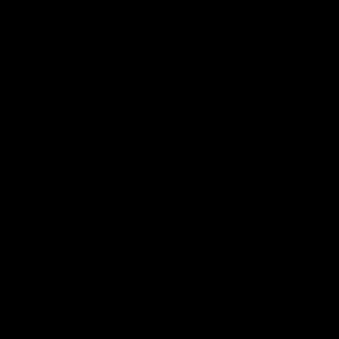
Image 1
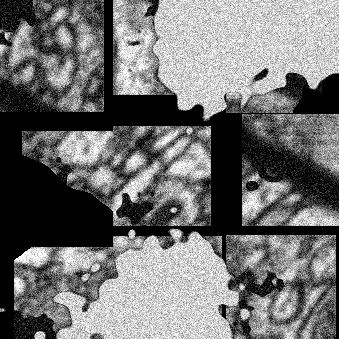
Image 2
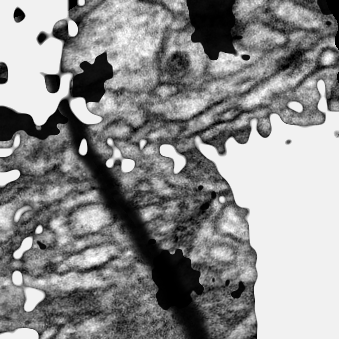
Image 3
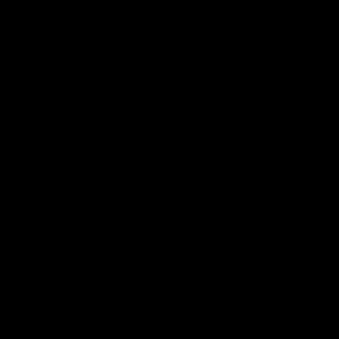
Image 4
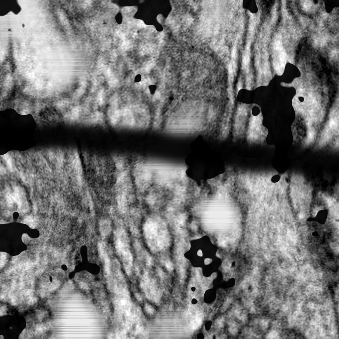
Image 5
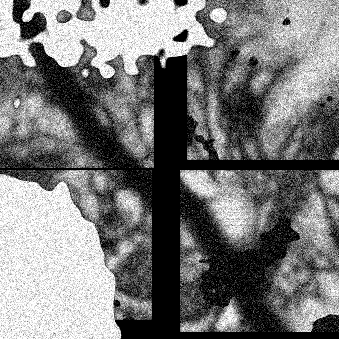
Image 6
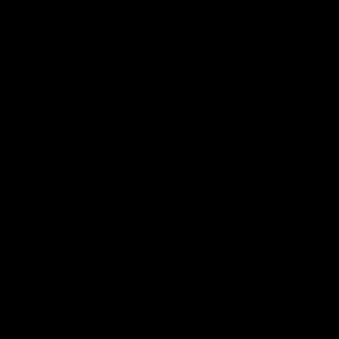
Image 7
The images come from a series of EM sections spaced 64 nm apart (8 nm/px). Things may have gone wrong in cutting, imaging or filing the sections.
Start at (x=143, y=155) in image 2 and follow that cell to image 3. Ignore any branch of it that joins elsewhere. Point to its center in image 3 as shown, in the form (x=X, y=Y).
(x=202, y=121)

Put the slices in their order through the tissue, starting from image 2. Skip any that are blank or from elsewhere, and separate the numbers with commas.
2, 3, 5, 6

